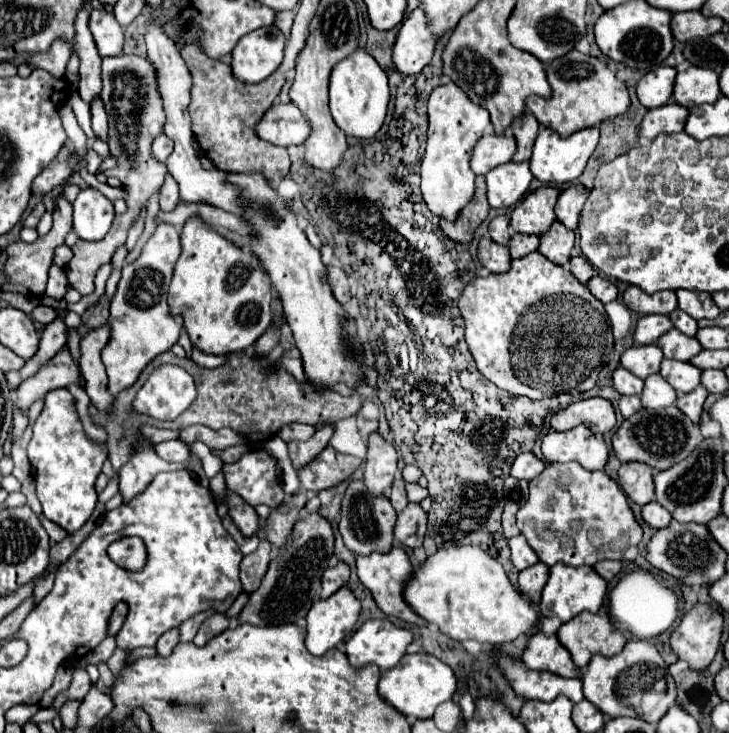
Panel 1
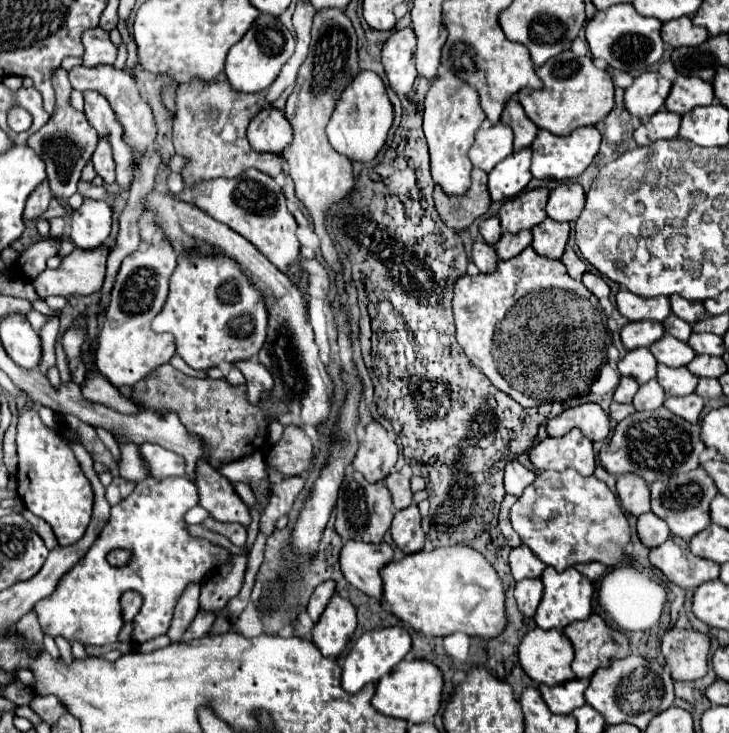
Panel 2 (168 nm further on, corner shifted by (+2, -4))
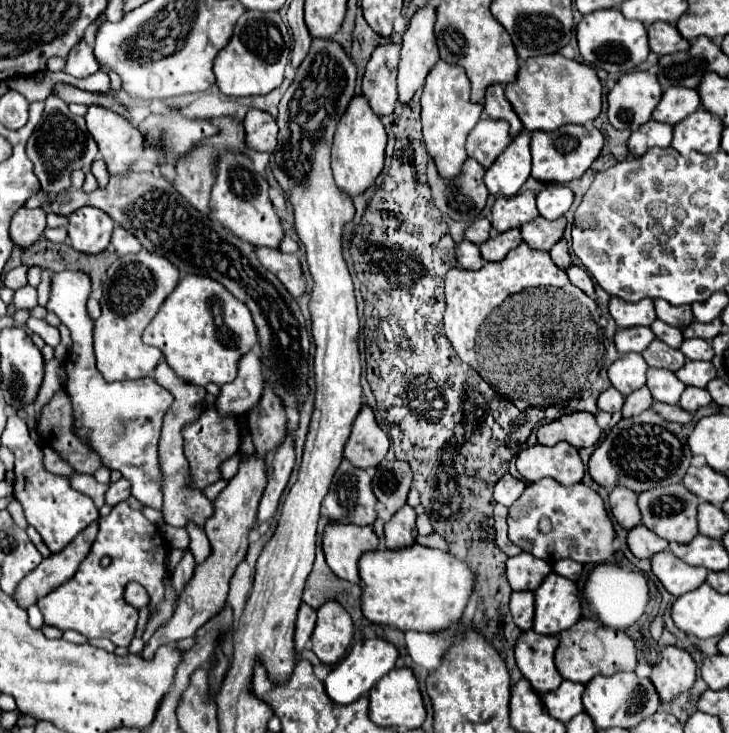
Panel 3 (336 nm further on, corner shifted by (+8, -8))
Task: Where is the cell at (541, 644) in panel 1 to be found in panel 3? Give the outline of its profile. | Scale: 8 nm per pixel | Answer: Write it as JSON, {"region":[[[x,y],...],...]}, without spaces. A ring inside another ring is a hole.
{"region":[[[533,629],[523,631],[515,645],[517,667],[521,669],[523,677],[529,679],[531,687],[541,695],[557,689],[563,681],[553,663],[557,645],[557,637],[543,637]]]}

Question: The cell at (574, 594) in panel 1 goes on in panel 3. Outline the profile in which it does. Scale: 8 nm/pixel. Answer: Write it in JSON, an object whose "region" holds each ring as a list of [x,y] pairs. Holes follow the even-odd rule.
{"region":[[[549,573],[535,591],[535,625],[541,635],[559,635],[581,619],[579,589],[567,577]]]}

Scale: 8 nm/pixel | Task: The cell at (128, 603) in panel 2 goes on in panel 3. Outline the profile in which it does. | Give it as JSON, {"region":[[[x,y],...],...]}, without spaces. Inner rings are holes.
{"region":[[[131,581],[131,583],[127,585],[127,589],[125,589],[125,601],[127,601],[129,605],[141,609],[141,607],[145,607],[145,605],[149,603],[149,595],[147,595],[147,591],[145,591],[139,583]]]}

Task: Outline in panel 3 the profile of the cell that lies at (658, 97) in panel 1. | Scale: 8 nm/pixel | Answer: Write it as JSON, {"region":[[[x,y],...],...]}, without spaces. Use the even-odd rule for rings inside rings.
{"region":[[[647,71],[625,73],[607,93],[607,117],[615,129],[637,131],[661,101],[661,85]]]}

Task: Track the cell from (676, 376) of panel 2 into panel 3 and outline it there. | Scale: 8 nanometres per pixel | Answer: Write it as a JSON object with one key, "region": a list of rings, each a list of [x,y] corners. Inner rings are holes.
{"region":[[[649,369],[647,371],[647,387],[655,401],[675,405],[679,403],[679,397],[685,389],[685,385],[675,377],[673,371],[667,369]]]}

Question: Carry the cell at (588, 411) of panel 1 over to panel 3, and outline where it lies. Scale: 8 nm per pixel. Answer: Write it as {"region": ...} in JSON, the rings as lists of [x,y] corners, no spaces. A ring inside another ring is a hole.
{"region":[[[577,411],[563,415],[551,423],[545,423],[537,431],[537,439],[541,445],[555,445],[559,441],[567,441],[573,447],[593,447],[601,437],[601,429],[595,421],[595,415],[587,411]]]}

